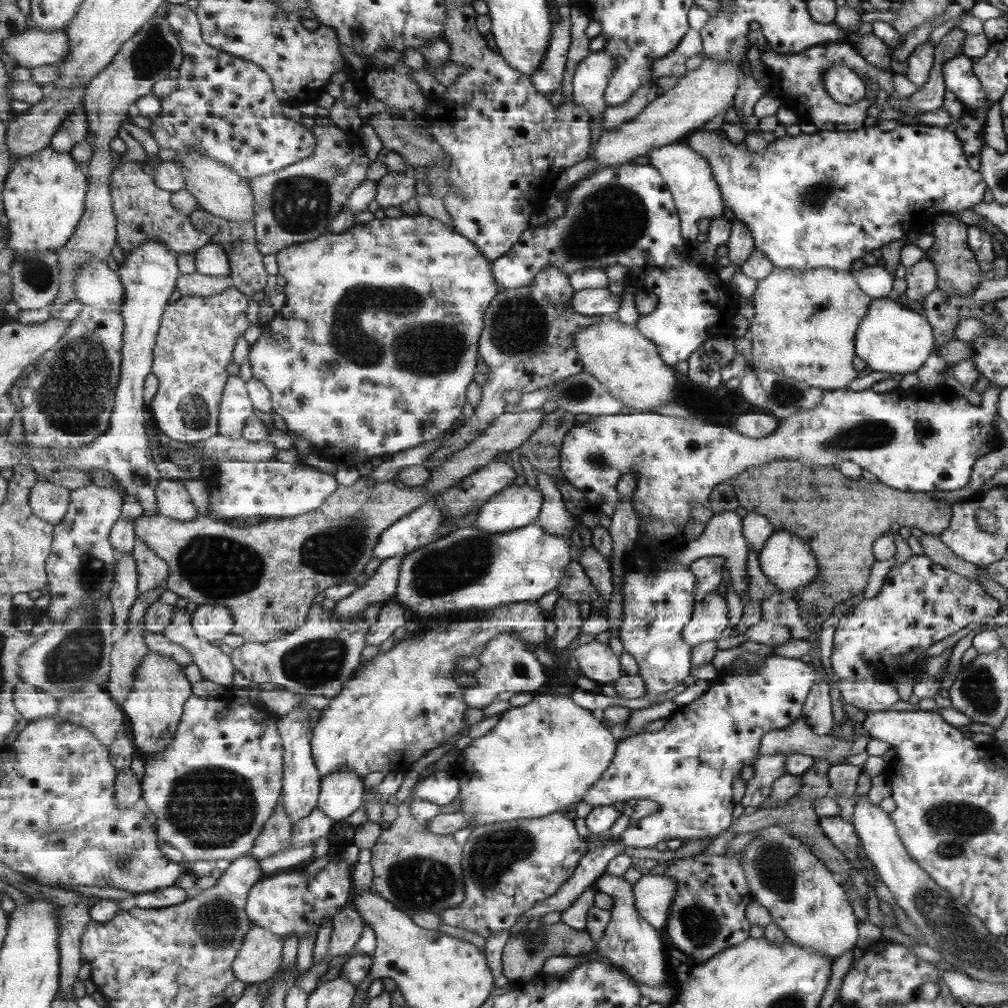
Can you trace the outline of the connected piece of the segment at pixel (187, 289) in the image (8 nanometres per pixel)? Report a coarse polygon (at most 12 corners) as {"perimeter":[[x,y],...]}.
{"perimeter":[[195,272],[179,276],[180,297],[217,296],[231,288],[230,277]]}

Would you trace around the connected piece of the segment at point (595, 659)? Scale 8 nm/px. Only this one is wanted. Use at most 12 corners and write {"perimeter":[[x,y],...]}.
{"perimeter":[[595,640],[574,650],[579,674],[596,684],[626,676],[620,656]]}

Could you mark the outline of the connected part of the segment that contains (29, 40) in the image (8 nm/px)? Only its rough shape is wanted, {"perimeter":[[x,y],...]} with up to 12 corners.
{"perimeter":[[30,28],[2,43],[20,66],[61,65],[70,56],[65,30]]}

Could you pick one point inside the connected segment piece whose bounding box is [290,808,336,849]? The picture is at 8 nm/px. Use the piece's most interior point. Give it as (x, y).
(318, 824)

